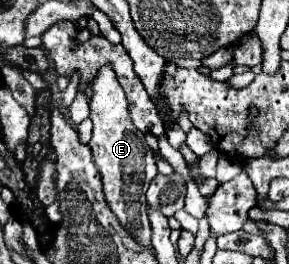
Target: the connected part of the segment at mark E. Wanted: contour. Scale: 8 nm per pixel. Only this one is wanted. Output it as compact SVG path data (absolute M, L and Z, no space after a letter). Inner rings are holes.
M112 66L100 68L96 80L92 82L92 96L90 96L90 120L94 124L92 138L88 142L94 162L100 170L104 196L110 210L116 214L120 224L144 246L150 246L150 224L146 214L146 200L144 192L148 190L150 180L156 176L156 162L152 156L150 146L144 140L144 134L132 124L126 94L120 88Z

